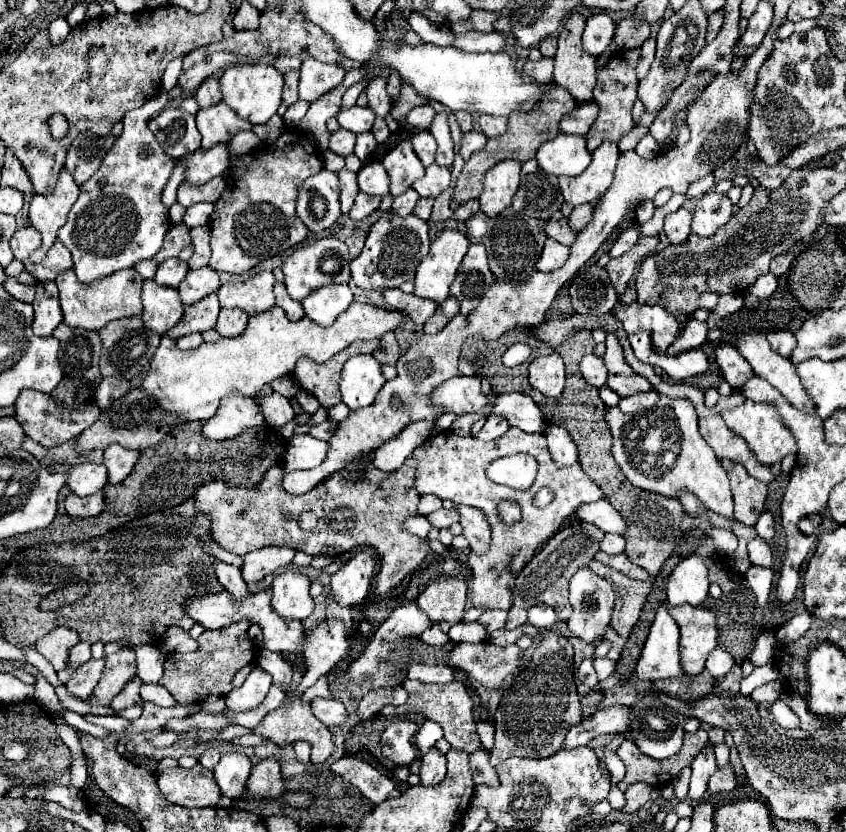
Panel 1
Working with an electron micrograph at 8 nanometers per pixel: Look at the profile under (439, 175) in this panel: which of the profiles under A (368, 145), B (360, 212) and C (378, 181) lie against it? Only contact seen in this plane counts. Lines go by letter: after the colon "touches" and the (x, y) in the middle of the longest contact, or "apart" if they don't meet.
A: apart
B: apart
C: apart

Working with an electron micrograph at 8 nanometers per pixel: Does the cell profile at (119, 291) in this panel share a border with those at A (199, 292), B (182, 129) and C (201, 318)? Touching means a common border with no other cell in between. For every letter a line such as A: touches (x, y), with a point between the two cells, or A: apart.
A: apart
B: apart
C: apart

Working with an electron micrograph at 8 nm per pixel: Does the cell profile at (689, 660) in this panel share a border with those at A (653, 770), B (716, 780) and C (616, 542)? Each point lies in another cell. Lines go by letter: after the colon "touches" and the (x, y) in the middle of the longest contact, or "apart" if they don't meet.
A: apart
B: apart
C: apart

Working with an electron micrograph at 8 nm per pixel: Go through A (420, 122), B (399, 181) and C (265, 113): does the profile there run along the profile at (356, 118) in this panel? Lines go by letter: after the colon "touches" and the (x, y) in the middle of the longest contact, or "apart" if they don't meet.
A: apart
B: apart
C: apart

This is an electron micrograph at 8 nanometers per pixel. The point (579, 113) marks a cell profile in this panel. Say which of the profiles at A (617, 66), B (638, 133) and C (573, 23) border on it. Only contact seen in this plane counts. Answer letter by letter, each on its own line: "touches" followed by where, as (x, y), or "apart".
A: touches (595, 117)
B: apart
C: touches (584, 102)

